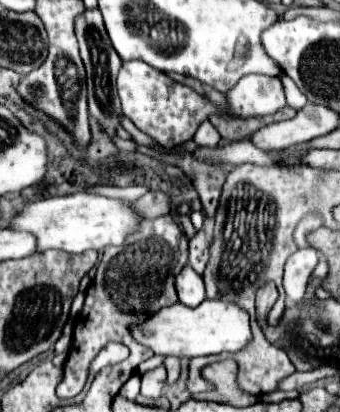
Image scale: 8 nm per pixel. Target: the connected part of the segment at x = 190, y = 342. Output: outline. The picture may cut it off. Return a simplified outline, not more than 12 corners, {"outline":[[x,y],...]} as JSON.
{"outline":[[181,302],[135,324],[155,354],[237,352],[249,314],[237,304]]}

